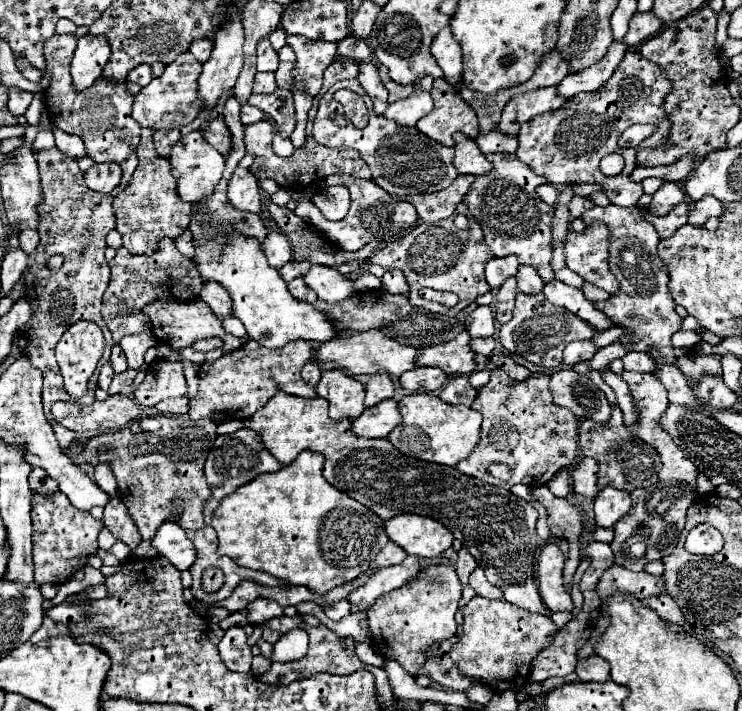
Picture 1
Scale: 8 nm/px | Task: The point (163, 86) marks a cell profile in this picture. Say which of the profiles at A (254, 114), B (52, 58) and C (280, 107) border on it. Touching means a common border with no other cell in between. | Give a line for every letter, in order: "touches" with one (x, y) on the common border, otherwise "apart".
A: apart
B: touches (132, 116)
C: apart

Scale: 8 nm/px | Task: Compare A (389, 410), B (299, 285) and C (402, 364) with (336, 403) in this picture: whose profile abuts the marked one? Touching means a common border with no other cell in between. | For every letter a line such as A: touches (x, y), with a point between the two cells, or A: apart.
A: touches (360, 414)
B: apart
C: touches (345, 371)

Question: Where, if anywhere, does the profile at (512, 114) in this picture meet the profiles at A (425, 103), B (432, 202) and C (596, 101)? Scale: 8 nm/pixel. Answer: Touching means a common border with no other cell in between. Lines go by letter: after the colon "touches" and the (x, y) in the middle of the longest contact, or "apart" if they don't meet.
A: apart
B: apart
C: touches (539, 115)

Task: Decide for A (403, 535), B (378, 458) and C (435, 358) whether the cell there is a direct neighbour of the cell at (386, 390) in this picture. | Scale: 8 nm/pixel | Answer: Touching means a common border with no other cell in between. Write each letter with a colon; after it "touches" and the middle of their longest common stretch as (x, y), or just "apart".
A: apart
B: apart
C: apart

